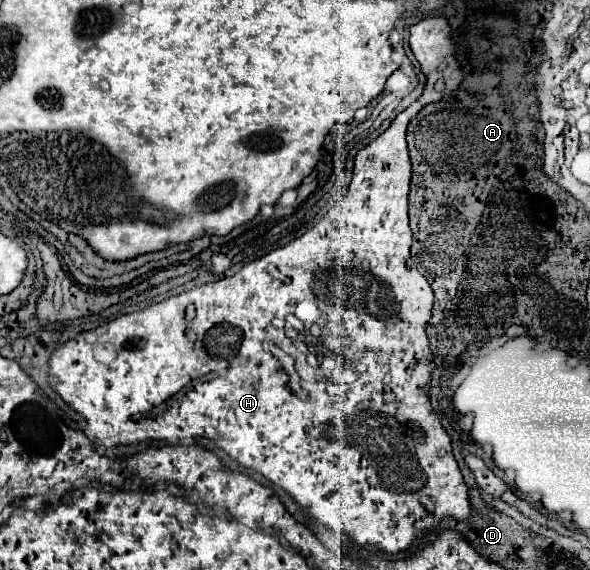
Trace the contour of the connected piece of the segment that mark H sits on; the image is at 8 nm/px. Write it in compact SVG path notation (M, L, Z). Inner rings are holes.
M433 16L433 18L425 18L419 24L411 26L411 36L409 36L409 44L411 50L417 58L417 62L421 64L421 70L425 70L427 76L427 88L423 92L423 96L411 104L407 110L403 110L393 122L391 126L379 136L375 138L369 146L365 146L363 150L357 152L355 156L355 170L353 170L353 180L349 184L349 190L345 184L345 169L346 160L351 149L364 138L361 138L364 132L367 132L367 127L358 124L350 130L350 141L347 143L335 143L335 152L333 154L333 172L338 176L331 190L326 193L321 200L321 215L323 218L309 230L305 232L301 238L295 238L293 242L289 242L283 248L277 248L273 252L269 252L263 258L257 260L249 260L247 266L243 266L235 276L231 278L223 278L217 282L209 282L197 288L191 288L183 294L171 296L163 302L151 304L145 310L137 310L125 316L119 316L107 324L101 324L89 332L81 332L75 338L69 338L65 344L59 344L51 356L49 356L49 372L47 372L47 384L61 396L61 400L65 404L69 404L79 416L85 418L85 422L91 428L91 436L89 440L93 444L101 444L105 450L117 448L117 446L131 446L131 444L149 444L149 442L163 442L163 444L179 444L179 442L191 442L197 438L207 438L213 440L217 444L217 448L221 448L225 454L229 454L237 464L251 468L255 472L259 472L261 476L265 476L267 480L271 480L275 486L283 488L293 500L295 504L305 510L311 518L315 518L317 522L325 524L329 530L339 532L339 534L347 534L357 546L377 546L379 552L383 554L399 554L405 552L407 548L411 548L417 540L425 538L429 534L431 522L441 524L443 518L453 518L457 522L465 522L467 526L471 524L471 504L469 504L469 490L463 482L461 470L453 458L451 452L451 440L445 432L445 428L441 426L437 414L433 412L431 404L429 404L429 374L433 372L435 364L431 362L431 350L429 350L429 340L425 334L425 324L431 320L431 306L433 306L433 290L427 282L427 278L417 270L413 258L411 258L411 244L413 244L413 234L409 228L409 184L411 184L411 160L409 160L409 148L407 148L407 128L409 122L421 112L421 108L425 108L427 104L439 102L443 100L445 94L451 94L453 90L457 90L465 78L463 68L457 60L457 46L453 40L453 32L449 22L443 16ZM443 78L443 94L437 92L437 82ZM301 300L311 300L317 304L317 308L321 308L321 312L325 312L325 320L329 324L329 328L325 328L324 338L325 345L328 345L329 354L323 354L324 358L320 364L320 368L325 377L334 382L336 379L343 379L343 384L335 386L335 404L321 404L319 408L309 404L307 400L301 400L288 388L288 375L281 367L281 364L263 350L263 342L265 342L265 334L271 328L271 320L273 318L281 318L287 316L285 321L291 325L299 334L305 337L306 341L313 341L313 336L305 329L304 323L293 314L295 304L299 304ZM395 416L395 422L389 422L389 418Z

